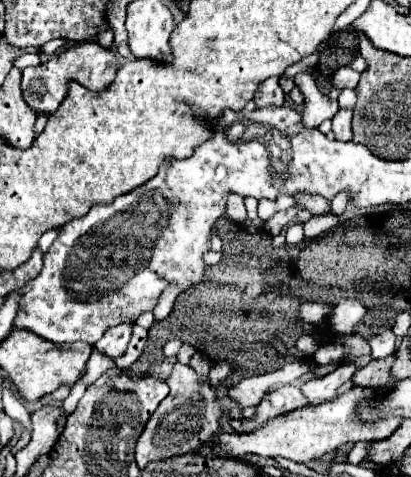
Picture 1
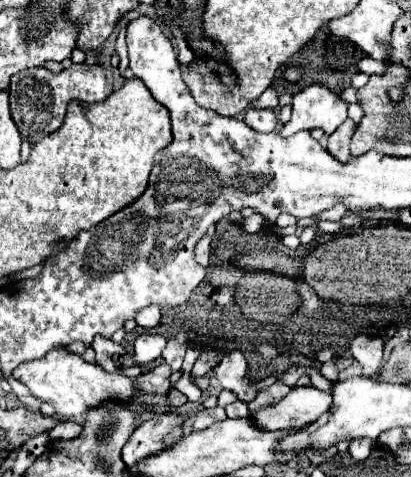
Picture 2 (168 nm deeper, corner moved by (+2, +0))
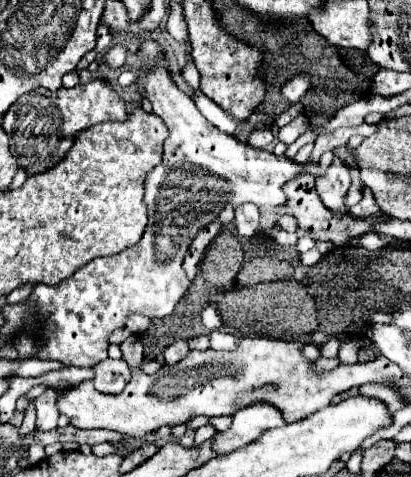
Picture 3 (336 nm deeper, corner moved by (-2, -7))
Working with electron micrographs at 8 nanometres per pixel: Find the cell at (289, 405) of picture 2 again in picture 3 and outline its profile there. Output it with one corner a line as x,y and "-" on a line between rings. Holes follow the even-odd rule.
256,404
252,408
244,408
232,416
232,424
224,432
216,432
212,438
212,450
216,454
228,454
236,448
242,448
244,444
250,444
260,436
262,432
284,426
280,412
272,408
270,404

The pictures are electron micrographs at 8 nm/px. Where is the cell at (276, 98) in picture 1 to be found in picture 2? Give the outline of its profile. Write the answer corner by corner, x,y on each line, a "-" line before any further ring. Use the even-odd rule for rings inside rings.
250,107
250,109
246,111
244,123
246,123
246,125
250,125
252,129
256,129
256,131
268,133
268,131
276,129
278,119
276,119
274,109
254,109
254,107

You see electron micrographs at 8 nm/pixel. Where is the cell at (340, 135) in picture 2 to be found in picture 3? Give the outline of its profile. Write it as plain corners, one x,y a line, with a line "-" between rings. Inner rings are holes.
334,158
326,176
318,178
318,184
316,184
318,196
328,210
346,216
348,208
344,204
344,196
348,188
350,188
350,170
340,162
340,158

